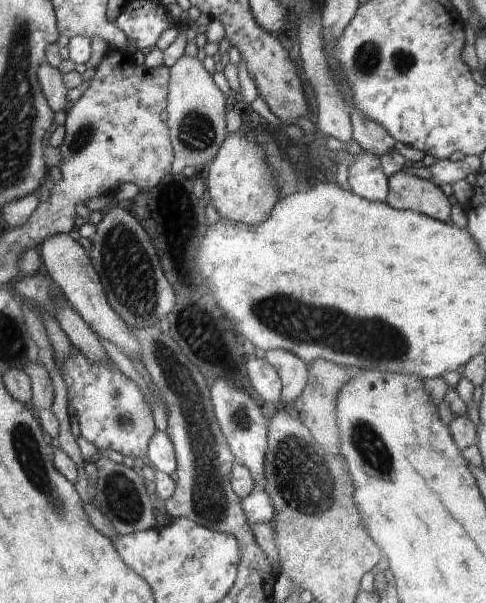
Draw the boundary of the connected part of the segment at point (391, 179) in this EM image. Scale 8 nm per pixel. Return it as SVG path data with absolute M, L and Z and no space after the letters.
M401 171L388 176L388 188L385 203L392 208L416 211L433 219L452 223L452 205L441 188L432 181Z

